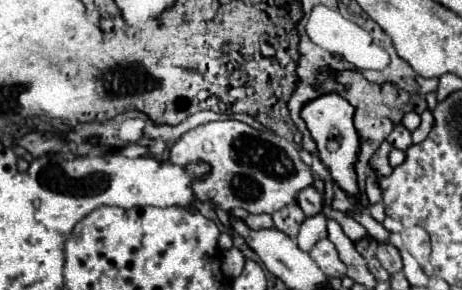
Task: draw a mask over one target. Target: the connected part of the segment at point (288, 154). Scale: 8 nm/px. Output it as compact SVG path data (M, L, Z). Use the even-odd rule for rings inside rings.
M231 118L201 124L185 132L171 146L169 158L181 166L193 160L205 160L211 164L211 176L193 186L197 200L207 202L211 208L243 208L249 214L273 214L295 202L295 196L313 182L311 170L299 158L299 150L293 142Z

